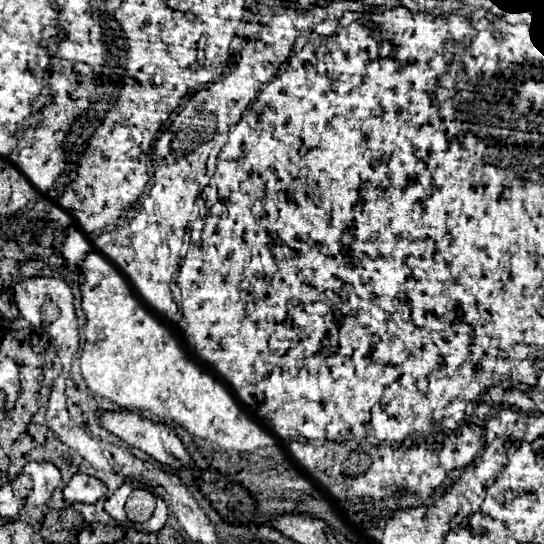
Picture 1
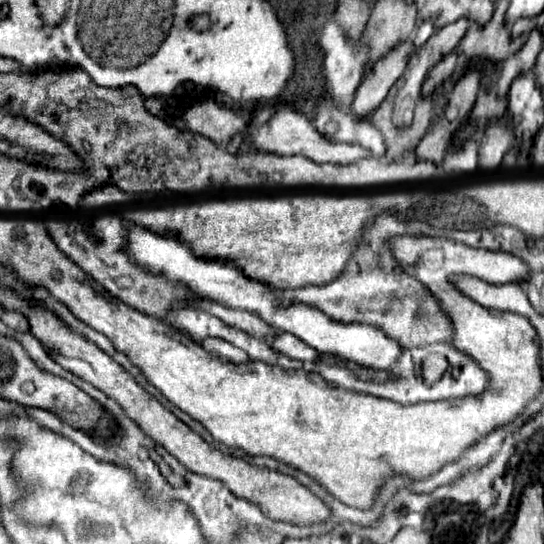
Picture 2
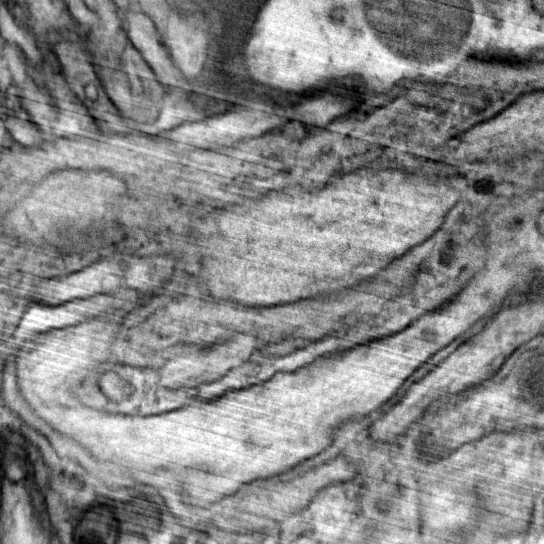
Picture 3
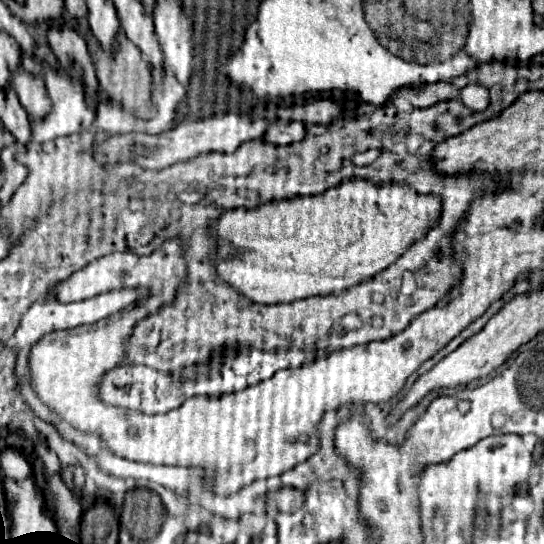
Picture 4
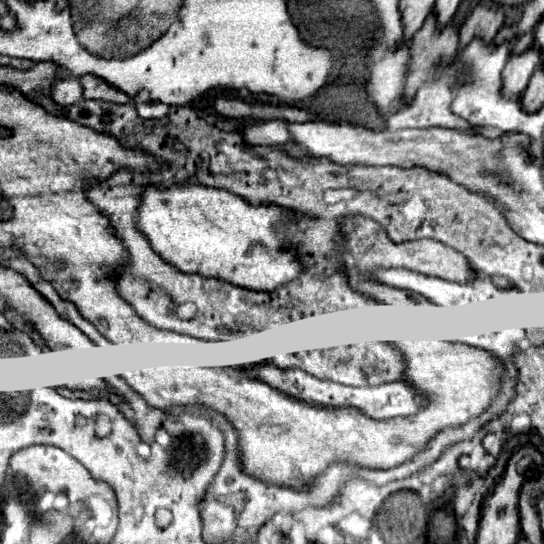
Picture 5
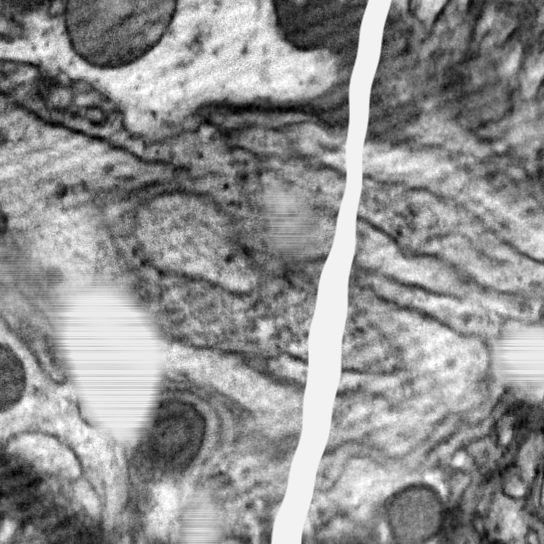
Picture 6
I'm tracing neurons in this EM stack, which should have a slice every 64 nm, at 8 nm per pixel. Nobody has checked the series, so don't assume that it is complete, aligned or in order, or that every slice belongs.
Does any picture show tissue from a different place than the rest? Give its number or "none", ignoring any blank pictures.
1

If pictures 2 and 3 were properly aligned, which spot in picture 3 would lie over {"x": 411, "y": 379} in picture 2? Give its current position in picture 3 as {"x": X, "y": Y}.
{"x": 132, "y": 395}

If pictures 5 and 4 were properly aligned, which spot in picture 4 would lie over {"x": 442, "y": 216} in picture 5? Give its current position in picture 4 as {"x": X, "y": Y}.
{"x": 100, "y": 231}

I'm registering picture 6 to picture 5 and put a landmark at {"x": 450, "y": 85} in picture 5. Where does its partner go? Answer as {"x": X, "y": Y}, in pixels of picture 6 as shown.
{"x": 458, "y": 94}

